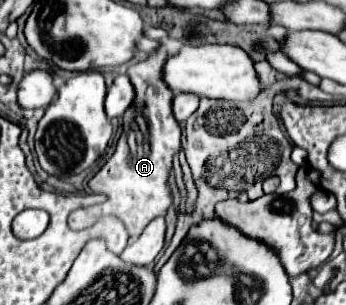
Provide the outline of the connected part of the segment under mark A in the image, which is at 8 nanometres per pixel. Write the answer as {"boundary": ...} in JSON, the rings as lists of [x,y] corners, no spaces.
{"boundary":[[[161,45],[145,61],[129,67],[127,75],[135,87],[135,99],[123,115],[123,133],[117,141],[115,153],[89,179],[91,191],[105,193],[109,199],[103,205],[73,211],[69,215],[71,229],[91,227],[101,215],[115,215],[127,225],[131,235],[129,241],[135,241],[149,221],[165,215],[171,207],[173,197],[167,187],[167,177],[171,171],[171,159],[181,149],[181,127],[173,115],[173,91],[163,79],[165,61],[167,51]]]}

